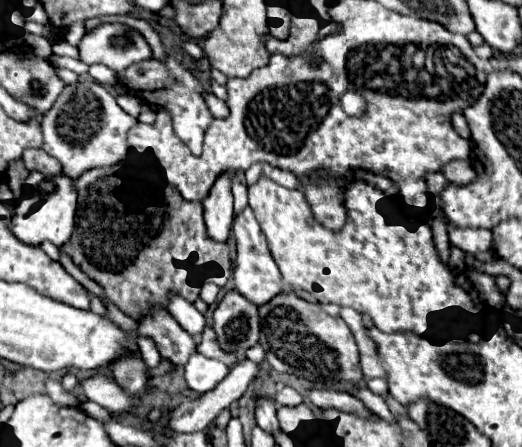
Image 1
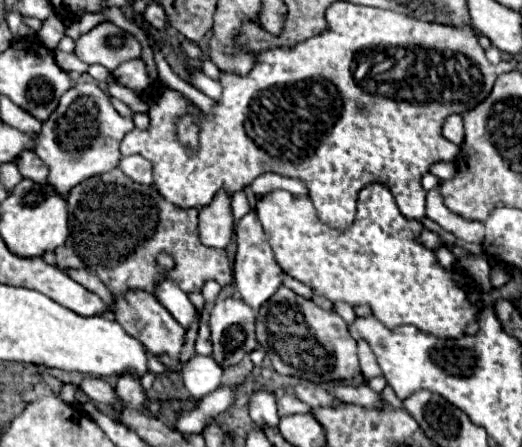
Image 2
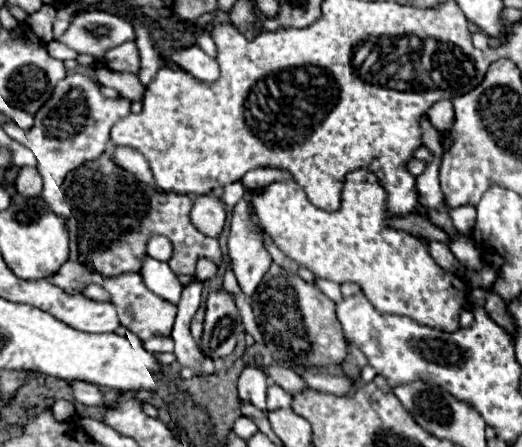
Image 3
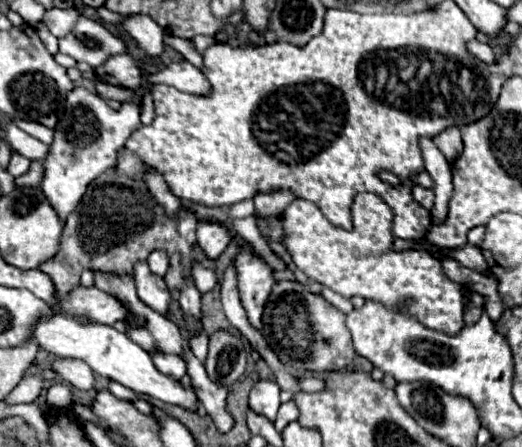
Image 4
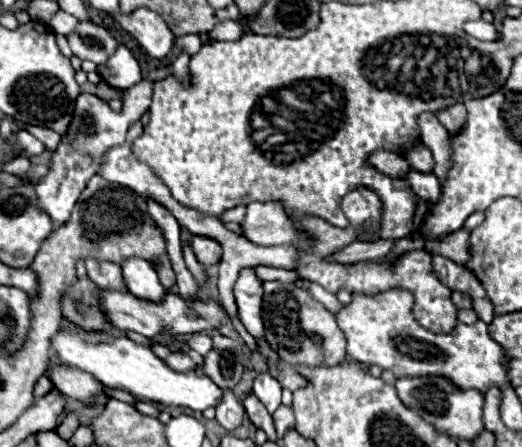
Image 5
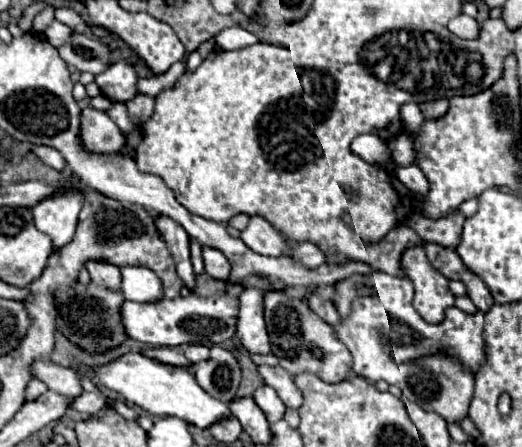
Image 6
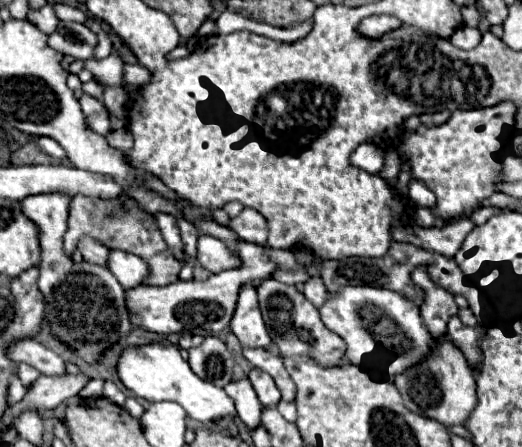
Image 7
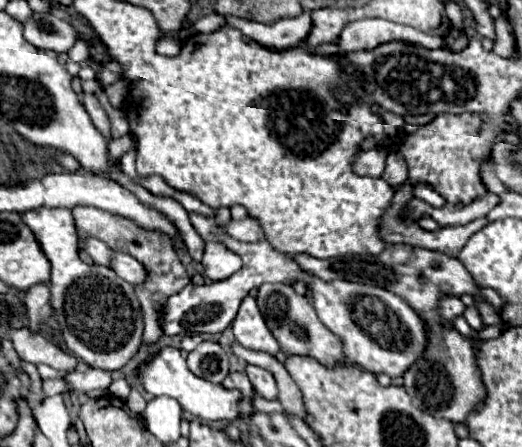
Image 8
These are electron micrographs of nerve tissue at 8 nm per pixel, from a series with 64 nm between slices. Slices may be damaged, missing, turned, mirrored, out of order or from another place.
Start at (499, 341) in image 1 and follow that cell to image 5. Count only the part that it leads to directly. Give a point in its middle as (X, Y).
(381, 330)

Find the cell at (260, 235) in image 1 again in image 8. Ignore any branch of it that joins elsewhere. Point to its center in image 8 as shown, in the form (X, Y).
(249, 326)

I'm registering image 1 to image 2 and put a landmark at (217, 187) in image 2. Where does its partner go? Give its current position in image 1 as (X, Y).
(218, 179)

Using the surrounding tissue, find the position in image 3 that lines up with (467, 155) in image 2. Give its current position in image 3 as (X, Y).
(459, 139)

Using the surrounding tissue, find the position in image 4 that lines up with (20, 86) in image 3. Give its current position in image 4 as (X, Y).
(29, 93)

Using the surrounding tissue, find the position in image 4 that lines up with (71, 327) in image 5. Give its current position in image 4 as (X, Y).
(68, 321)

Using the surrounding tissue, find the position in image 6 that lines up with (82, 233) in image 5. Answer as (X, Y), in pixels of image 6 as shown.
(88, 248)

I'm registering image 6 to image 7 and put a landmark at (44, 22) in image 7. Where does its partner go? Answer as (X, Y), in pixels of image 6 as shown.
(49, 35)

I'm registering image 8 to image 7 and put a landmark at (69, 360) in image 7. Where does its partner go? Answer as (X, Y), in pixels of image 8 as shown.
(86, 360)

